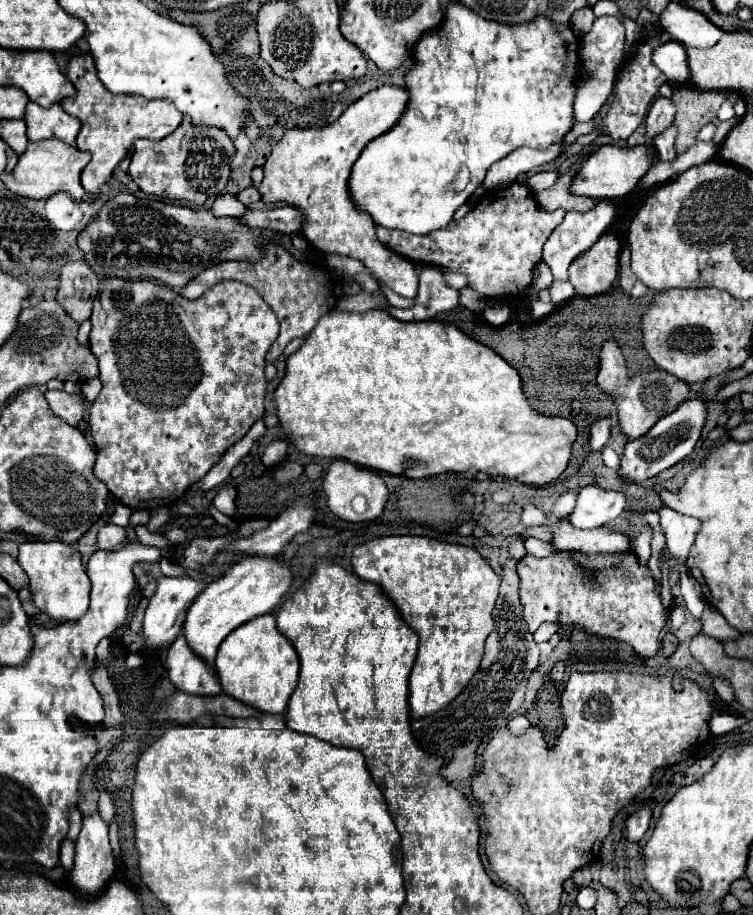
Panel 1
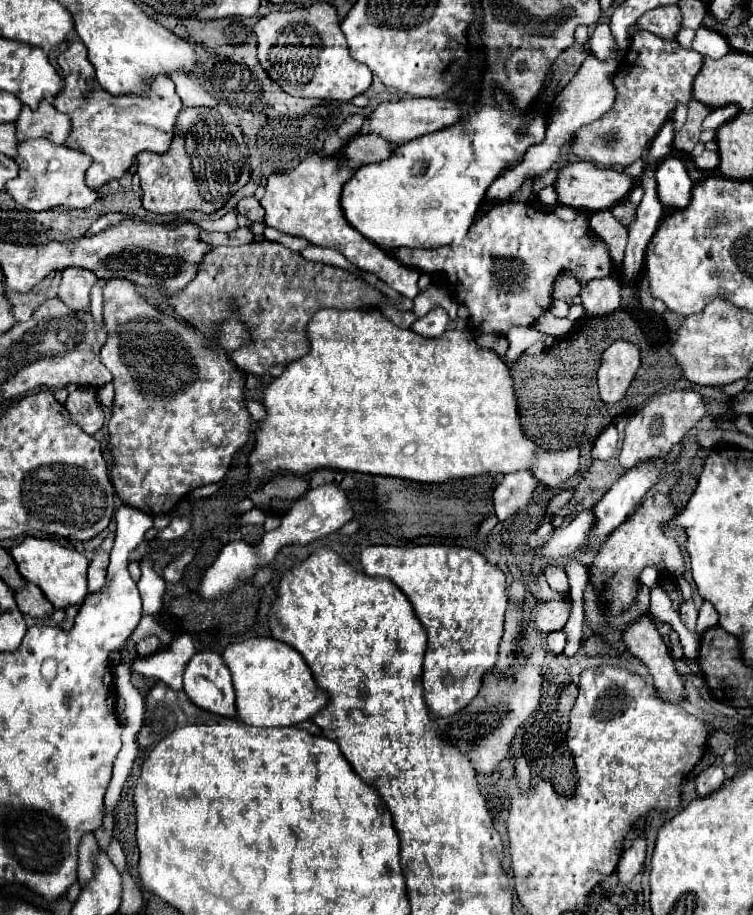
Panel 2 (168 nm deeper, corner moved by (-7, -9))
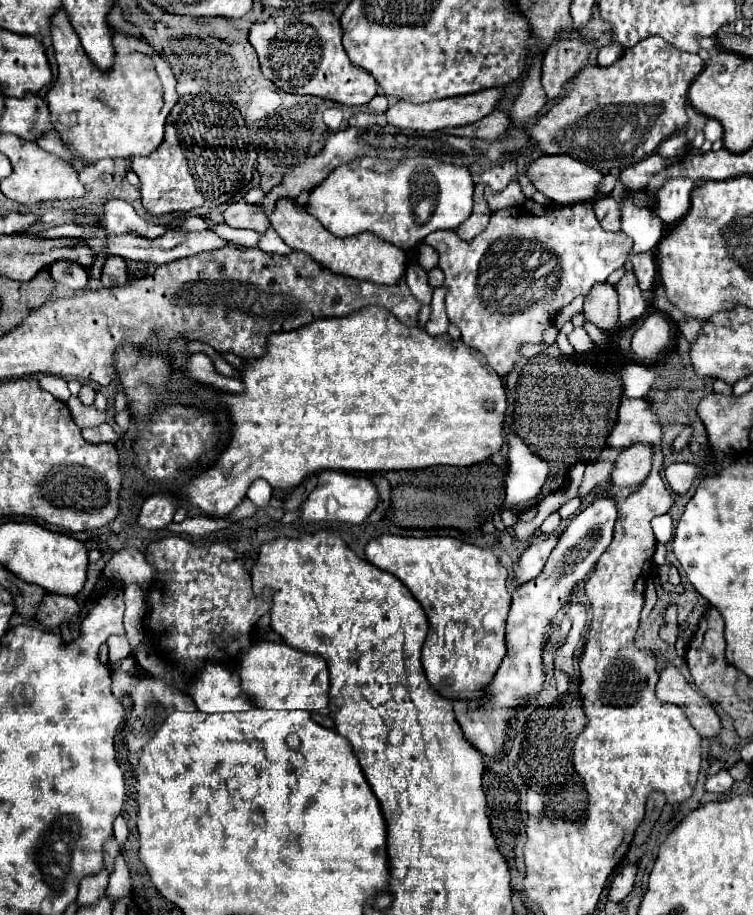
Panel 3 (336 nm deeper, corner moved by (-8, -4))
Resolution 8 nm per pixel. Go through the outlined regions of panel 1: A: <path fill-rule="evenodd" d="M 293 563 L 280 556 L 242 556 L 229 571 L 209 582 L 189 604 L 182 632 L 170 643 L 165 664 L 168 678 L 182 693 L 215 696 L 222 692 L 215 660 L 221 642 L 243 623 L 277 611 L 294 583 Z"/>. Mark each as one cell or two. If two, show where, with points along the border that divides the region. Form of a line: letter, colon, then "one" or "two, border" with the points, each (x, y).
A: two, border (182, 632), (181, 634), (186, 640), (187, 645), (214, 670)

